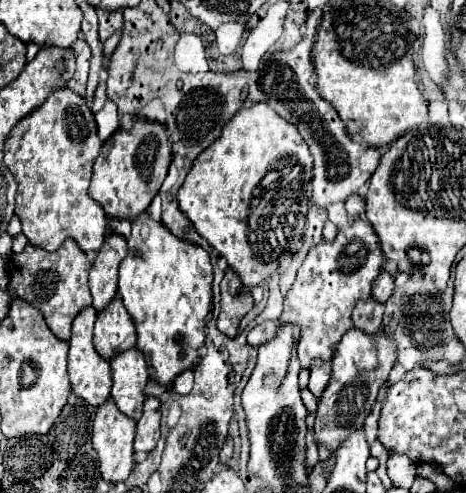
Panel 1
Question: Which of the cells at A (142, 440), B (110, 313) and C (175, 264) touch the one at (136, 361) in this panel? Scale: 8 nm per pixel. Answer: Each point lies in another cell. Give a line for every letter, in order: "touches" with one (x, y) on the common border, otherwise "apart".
A: touches (143, 409)
B: touches (121, 352)
C: touches (144, 360)

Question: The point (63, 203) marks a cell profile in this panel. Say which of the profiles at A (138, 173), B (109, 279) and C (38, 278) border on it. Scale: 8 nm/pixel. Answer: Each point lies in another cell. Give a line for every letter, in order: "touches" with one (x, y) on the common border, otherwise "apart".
A: touches (90, 183)
B: touches (104, 240)
C: touches (59, 246)

